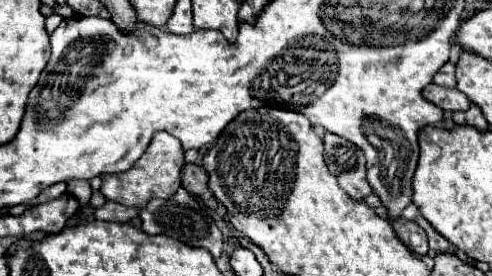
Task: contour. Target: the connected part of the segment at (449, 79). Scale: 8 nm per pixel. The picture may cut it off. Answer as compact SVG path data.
M445 63L437 73L433 83L443 85L443 87L455 87L455 65L453 63Z

